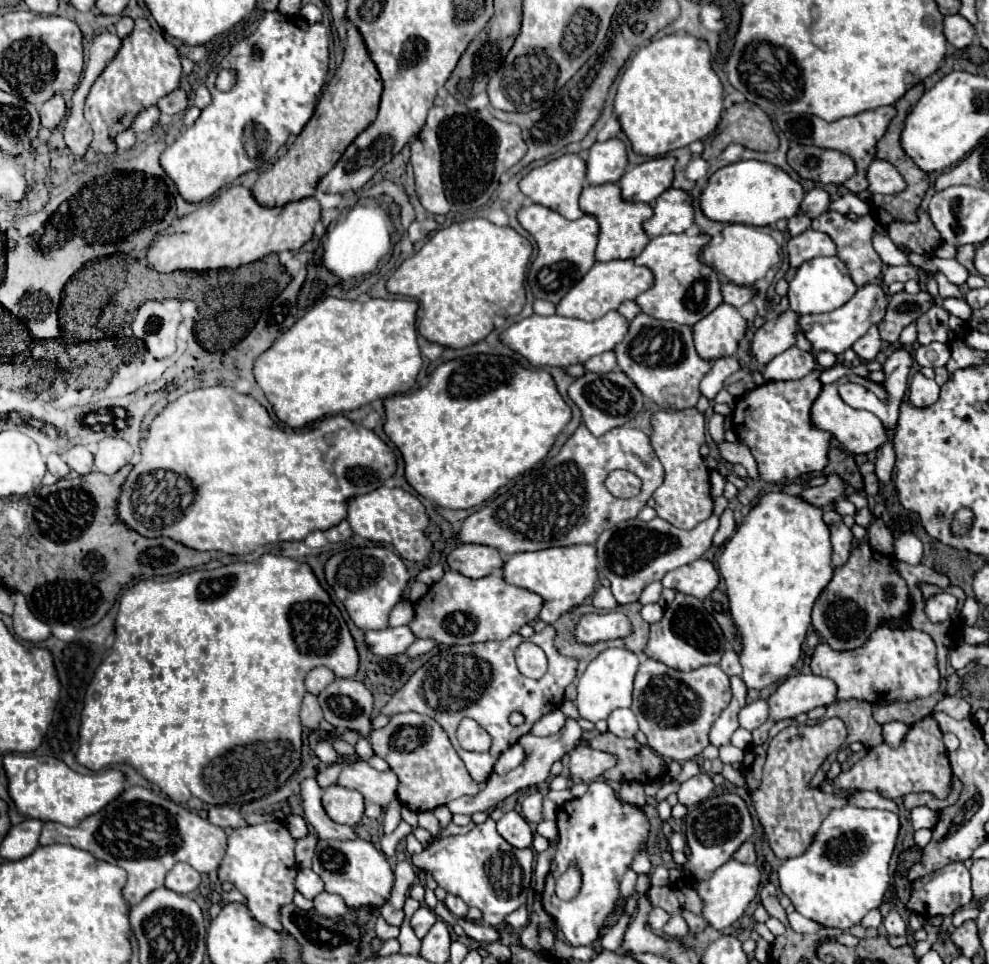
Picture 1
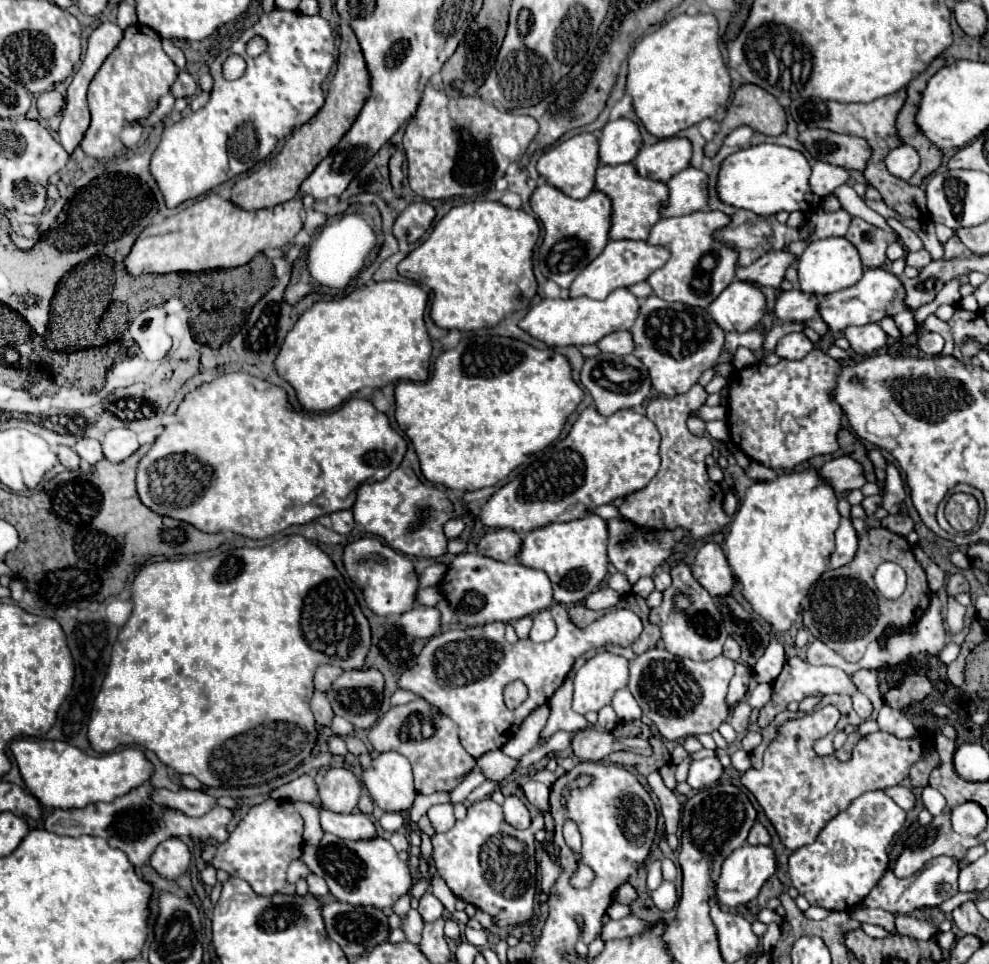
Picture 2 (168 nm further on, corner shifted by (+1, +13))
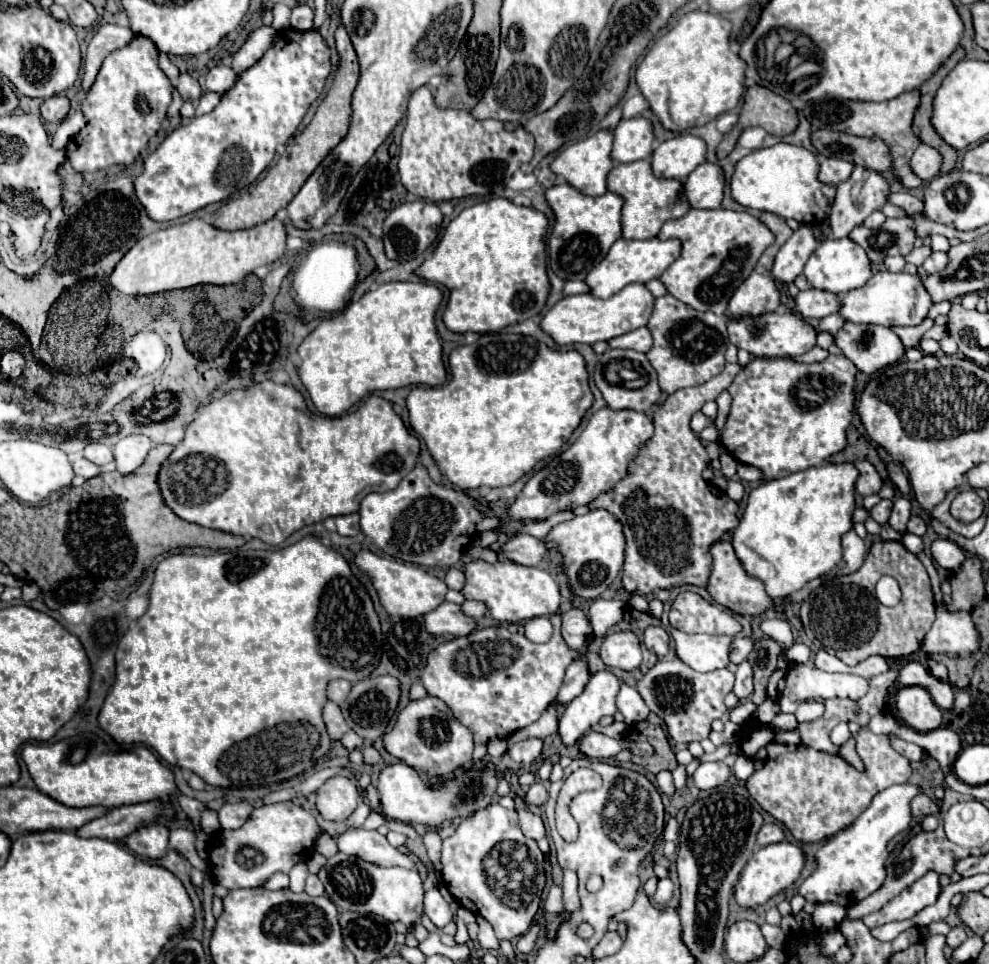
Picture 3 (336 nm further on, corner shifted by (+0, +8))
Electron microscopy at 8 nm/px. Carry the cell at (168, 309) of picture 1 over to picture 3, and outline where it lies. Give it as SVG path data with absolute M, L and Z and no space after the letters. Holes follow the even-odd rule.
M144 329L136 333L130 341L130 357L138 363L142 373L148 375L162 367L166 357L166 345L156 331Z

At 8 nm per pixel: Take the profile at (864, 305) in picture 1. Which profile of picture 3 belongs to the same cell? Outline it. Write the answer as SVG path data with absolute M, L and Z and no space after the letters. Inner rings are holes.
M878 271L864 287L852 289L852 291L840 295L840 311L838 313L844 317L844 321L852 321L858 325L912 327L912 325L920 325L926 319L930 305L932 305L930 295L922 287L918 275Z

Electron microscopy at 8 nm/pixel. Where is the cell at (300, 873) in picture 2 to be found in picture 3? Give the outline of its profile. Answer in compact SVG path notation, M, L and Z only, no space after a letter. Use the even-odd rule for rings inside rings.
M276 873L266 881L264 887L268 887L268 889L286 889L288 887L288 875L286 873Z

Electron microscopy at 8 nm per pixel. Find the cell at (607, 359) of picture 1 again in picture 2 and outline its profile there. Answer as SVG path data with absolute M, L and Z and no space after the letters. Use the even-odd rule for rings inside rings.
M629 330L623 332L611 332L611 336L605 336L603 340L599 340L597 344L601 348L601 352L611 352L617 356L625 356L633 352L633 336Z

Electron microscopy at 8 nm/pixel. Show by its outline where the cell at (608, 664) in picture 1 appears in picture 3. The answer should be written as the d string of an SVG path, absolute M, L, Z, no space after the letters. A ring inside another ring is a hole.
M610 671L592 673L582 695L566 707L560 719L558 733L564 745L574 745L590 729L590 725L600 721L600 717L616 713L614 699L620 685L620 679Z

